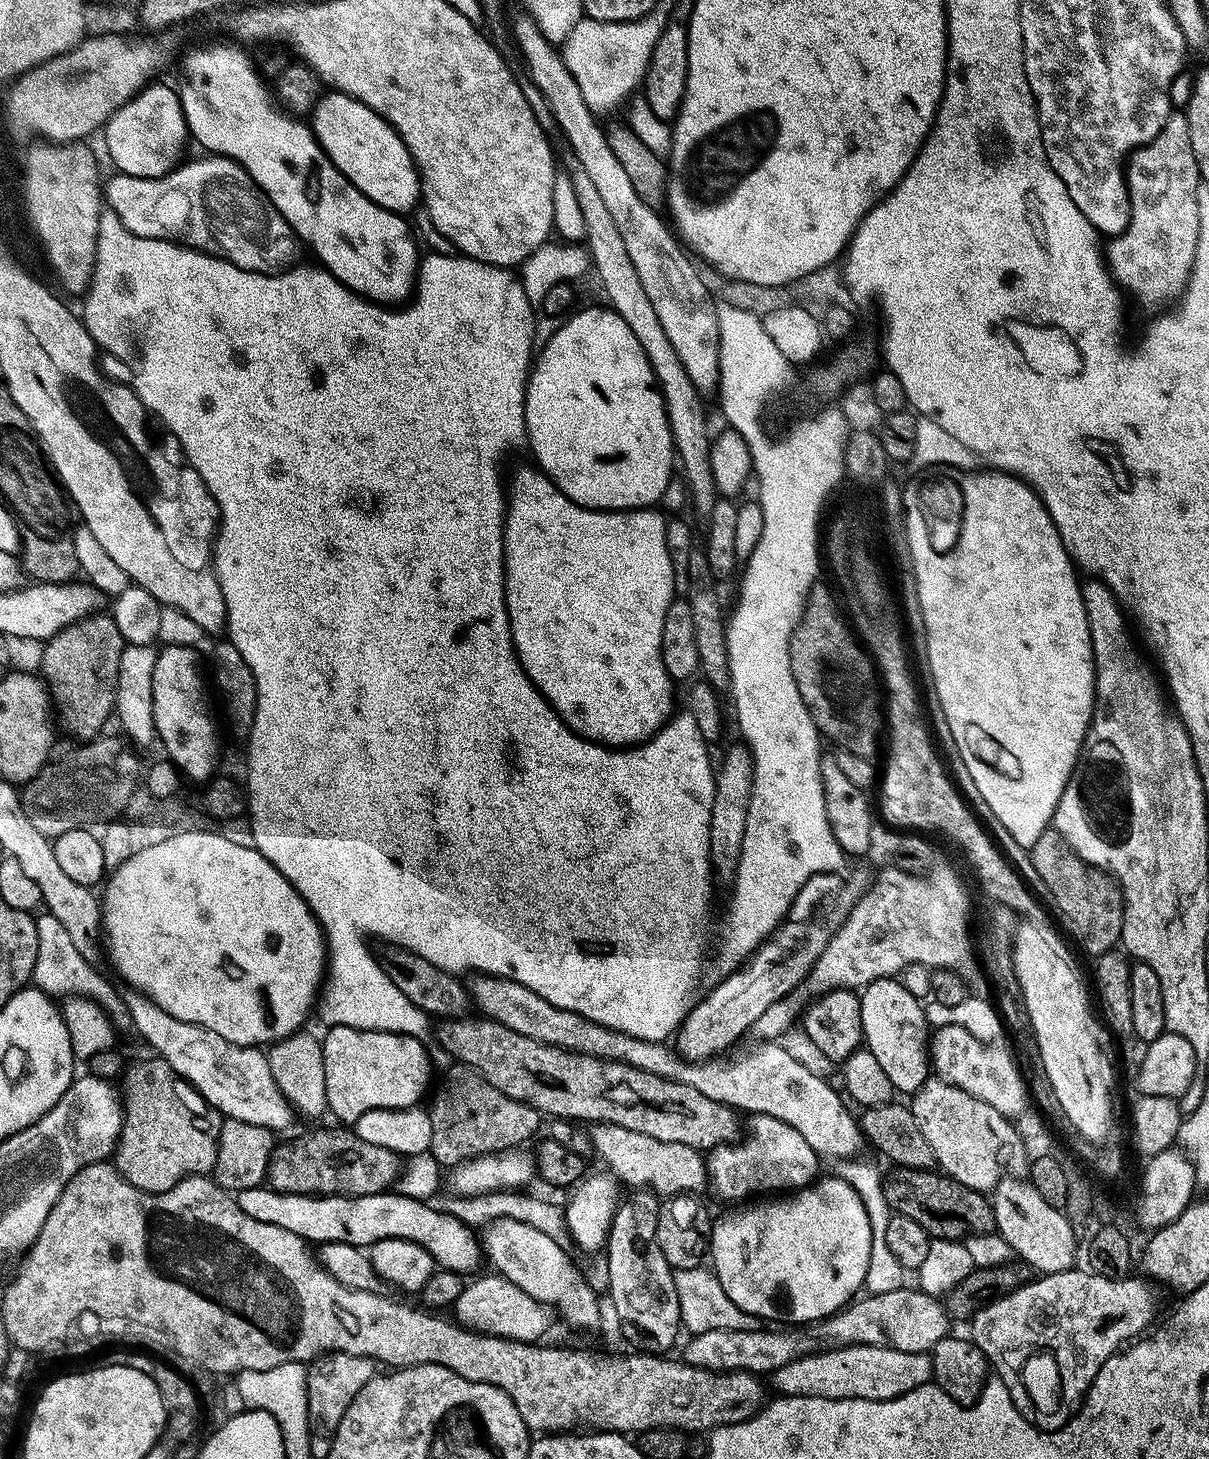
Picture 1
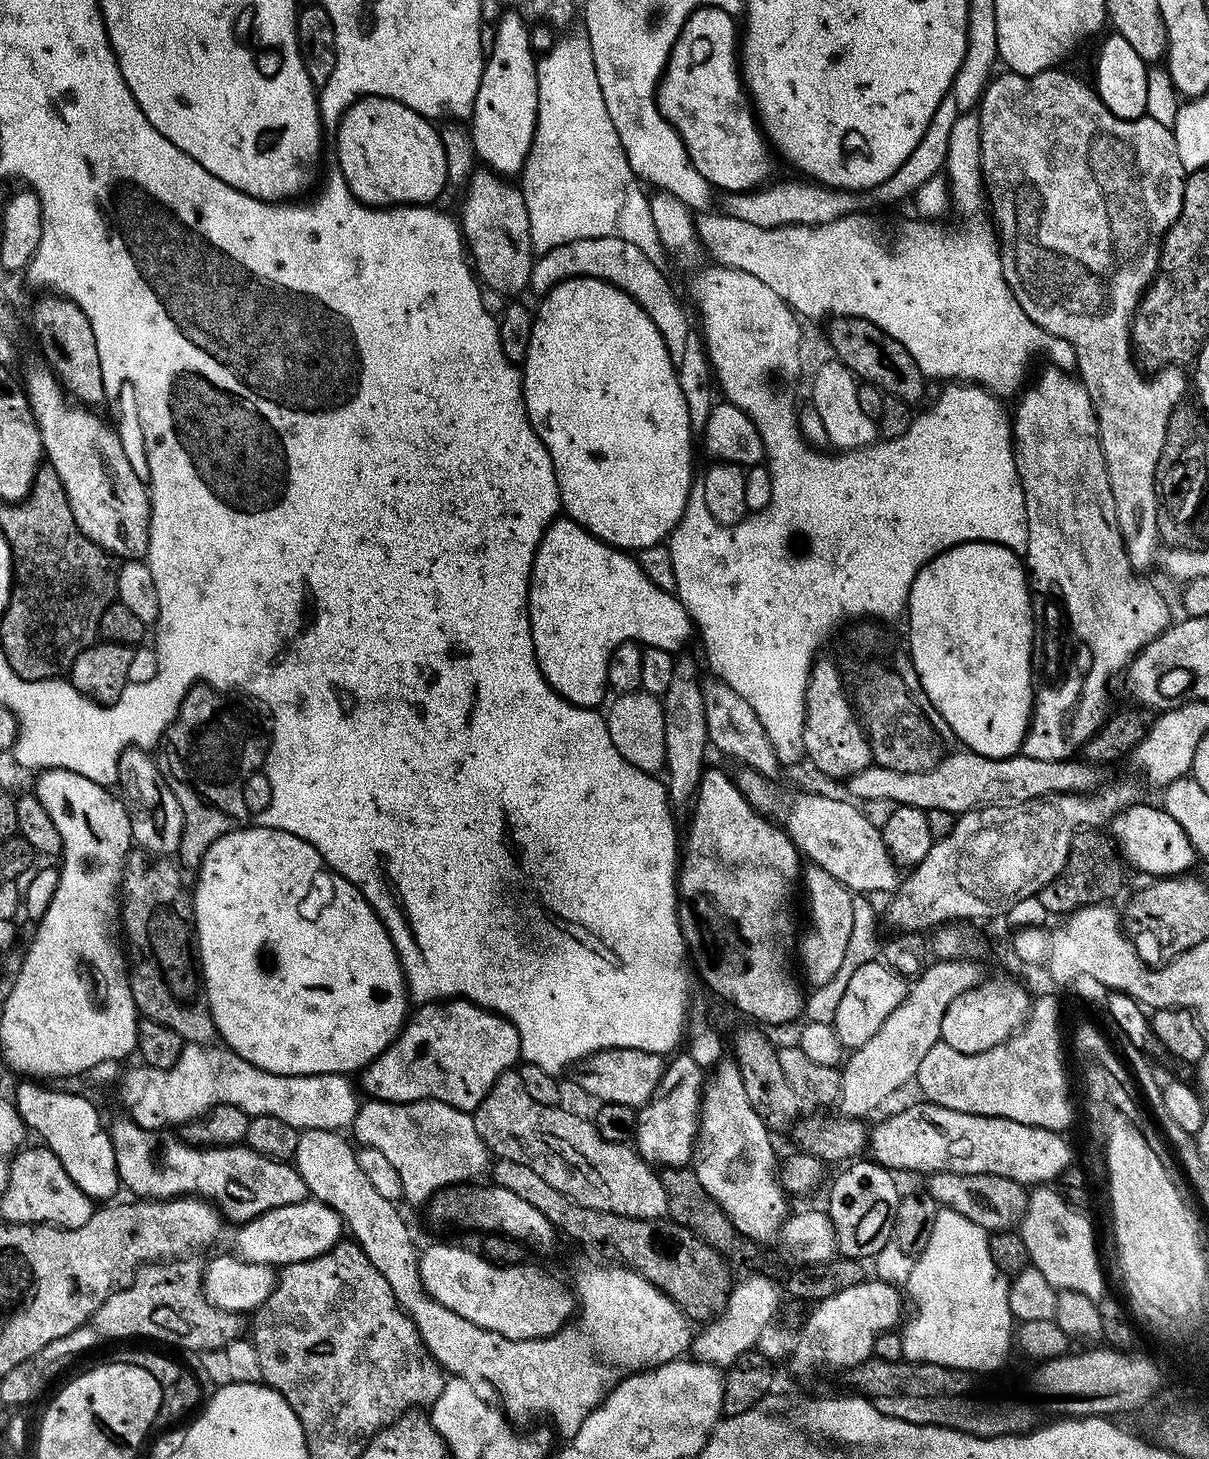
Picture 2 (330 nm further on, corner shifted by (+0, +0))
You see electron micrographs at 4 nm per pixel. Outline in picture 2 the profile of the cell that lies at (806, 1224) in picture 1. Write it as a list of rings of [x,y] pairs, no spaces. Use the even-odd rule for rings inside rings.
[[[875,1162],[860,1163],[849,1163],[845,1167],[848,1169],[833,1182],[826,1211],[832,1219],[839,1255],[864,1262],[876,1256],[878,1250],[890,1242],[892,1220],[902,1192],[896,1189],[897,1177],[889,1169]]]

